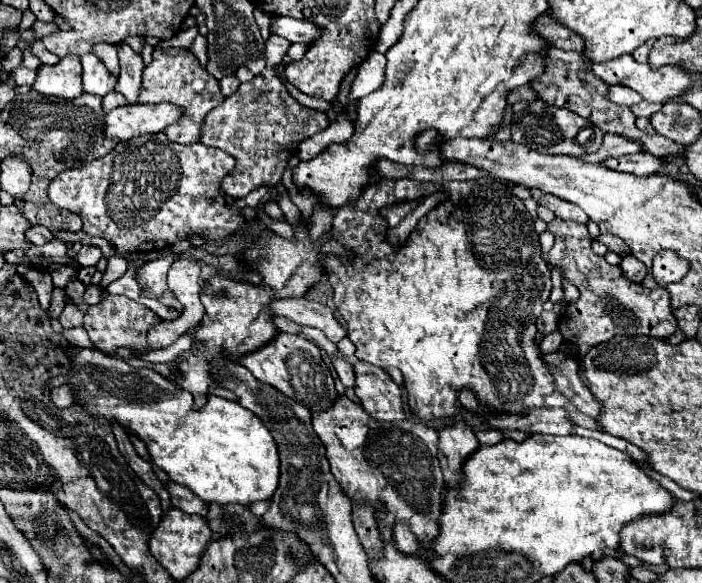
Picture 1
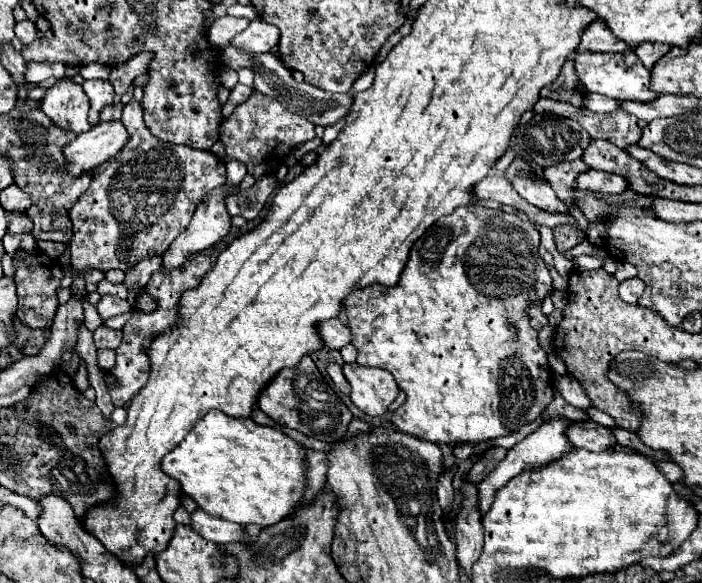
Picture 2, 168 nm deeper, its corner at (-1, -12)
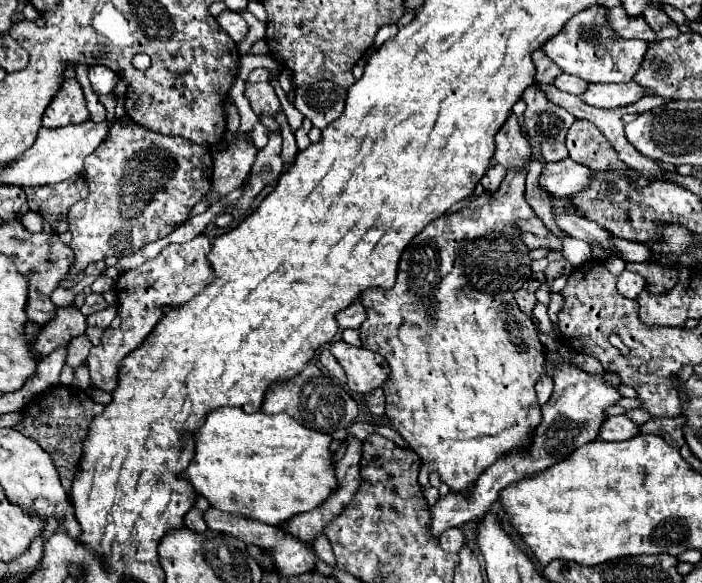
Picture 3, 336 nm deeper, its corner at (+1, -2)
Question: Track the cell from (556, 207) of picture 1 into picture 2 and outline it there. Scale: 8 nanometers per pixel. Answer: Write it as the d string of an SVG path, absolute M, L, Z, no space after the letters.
M515 158L513 164L507 168L505 176L513 184L513 188L519 192L521 198L525 198L529 204L533 204L537 208L543 208L545 212L567 212L567 216L571 216L567 204L553 192L553 188L547 182L517 178L515 170L519 170L519 168L527 170L527 164L521 158Z

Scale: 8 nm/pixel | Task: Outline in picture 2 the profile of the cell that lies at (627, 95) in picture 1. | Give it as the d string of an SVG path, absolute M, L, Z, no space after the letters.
M587 94L585 96L585 108L591 110L591 112L605 114L605 112L619 110L621 108L621 102L619 100L611 100L607 96L599 96L599 94Z

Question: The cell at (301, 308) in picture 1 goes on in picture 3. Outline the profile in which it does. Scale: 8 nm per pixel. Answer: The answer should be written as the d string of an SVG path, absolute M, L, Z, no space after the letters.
M353 302L353 306L341 310L337 314L337 322L339 322L339 328L345 330L345 328L359 328L363 322L365 322L367 314L365 314L365 306L361 306L361 302Z

